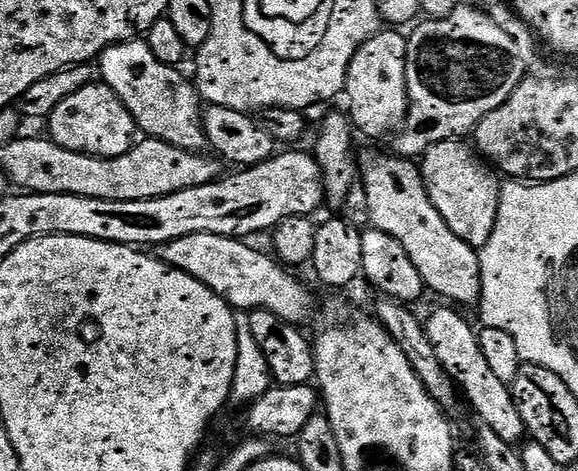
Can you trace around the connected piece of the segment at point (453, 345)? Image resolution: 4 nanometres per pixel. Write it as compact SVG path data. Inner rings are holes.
M445 307L449 309L437 309L430 315L429 321L424 322L425 334L427 339L431 339L431 347L435 347L435 355L439 355L439 363L443 363L443 367L447 371L447 375L455 382L458 390L469 400L474 411L480 418L480 424L491 427L491 431L495 431L495 435L499 435L499 439L507 439L514 443L520 442L520 437L526 436L527 430L523 419L519 415L519 411L513 402L512 388L489 366L489 357L485 354L485 349L481 346L481 341L477 338L477 333L460 317L458 310L453 307Z

